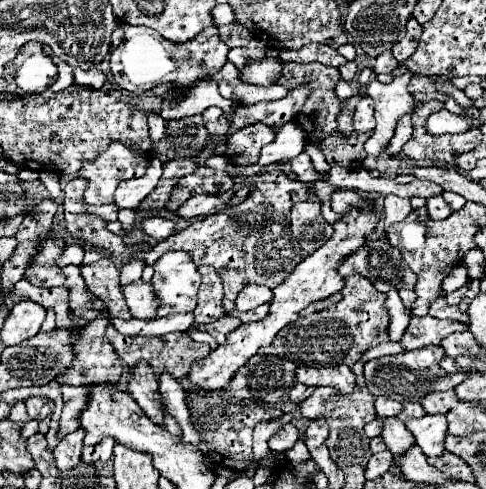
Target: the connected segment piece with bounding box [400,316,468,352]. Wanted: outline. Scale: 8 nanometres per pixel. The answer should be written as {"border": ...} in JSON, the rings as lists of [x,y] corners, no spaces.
{"border":[[[412,316],[400,344],[404,346],[404,350],[418,350],[430,344],[440,344],[446,336],[454,334],[454,332],[462,332],[468,330],[466,324],[462,322],[454,322],[454,320],[436,320],[432,316]]]}

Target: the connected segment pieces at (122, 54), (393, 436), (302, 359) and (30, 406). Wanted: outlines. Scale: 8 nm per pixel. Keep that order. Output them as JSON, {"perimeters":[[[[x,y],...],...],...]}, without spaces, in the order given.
{"perimeters":[[[[120,24],[120,28],[124,30],[124,42],[110,54],[110,70],[116,84],[134,96],[142,96],[146,90],[164,82],[190,86],[208,74],[216,74],[228,61],[230,48],[220,40],[216,26],[202,30],[202,34],[182,44],[160,38],[160,34],[146,26]]],[[[378,418],[382,420],[382,440],[386,442],[388,450],[398,456],[406,452],[414,444],[414,436],[398,418]]],[[[364,276],[344,278],[342,300],[322,312],[314,312],[306,318],[298,318],[284,328],[270,346],[260,348],[262,354],[274,354],[294,362],[296,366],[332,366],[348,364],[354,366],[362,360],[364,352],[372,346],[388,342],[388,312],[384,306],[386,294],[378,292],[374,284]]],[[[40,396],[28,398],[28,400],[26,400],[26,412],[28,412],[28,416],[30,416],[32,420],[36,420],[38,414],[40,414],[40,410],[42,410],[42,406],[44,406],[46,402],[48,402],[48,398],[40,398]]]]}

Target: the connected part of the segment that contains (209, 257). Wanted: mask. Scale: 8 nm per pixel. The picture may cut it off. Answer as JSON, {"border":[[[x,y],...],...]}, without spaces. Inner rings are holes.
{"border":[[[278,168],[258,174],[254,188],[256,190],[250,192],[244,202],[196,220],[188,228],[158,242],[150,252],[146,252],[146,264],[152,266],[164,252],[182,250],[192,256],[196,266],[214,266],[224,282],[226,312],[234,310],[236,294],[248,284],[262,284],[268,288],[280,286],[290,270],[302,262],[302,248],[290,234],[290,210],[296,202],[310,198],[310,188]]]}

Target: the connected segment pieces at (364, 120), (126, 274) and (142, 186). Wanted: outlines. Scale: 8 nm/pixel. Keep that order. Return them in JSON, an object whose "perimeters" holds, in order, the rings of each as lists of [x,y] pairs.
{"perimeters":[[[[364,96],[358,104],[358,108],[354,110],[354,130],[356,132],[370,132],[374,130],[376,120],[374,120],[374,112],[372,112],[372,100],[368,96]]],[[[140,258],[130,260],[128,264],[124,264],[122,266],[122,272],[120,272],[120,284],[126,286],[126,284],[134,282],[136,278],[140,278],[142,276],[142,268],[144,268],[144,262]]],[[[154,158],[142,178],[126,180],[118,186],[118,190],[114,194],[114,202],[120,208],[136,210],[138,204],[142,202],[142,198],[146,198],[156,188],[156,184],[160,180],[160,174],[162,174],[162,162],[158,158]]]]}

